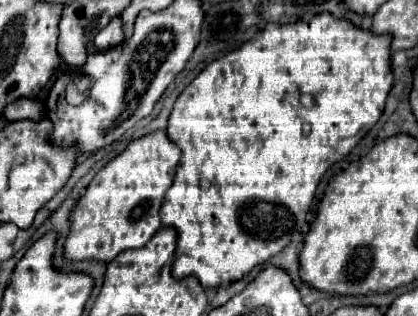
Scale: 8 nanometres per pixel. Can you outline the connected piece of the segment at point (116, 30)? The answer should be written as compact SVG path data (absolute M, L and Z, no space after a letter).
M115 17L115 19L95 37L93 43L95 43L95 47L97 47L99 51L107 51L107 49L123 43L123 39L125 39L123 21L121 21L121 17Z

